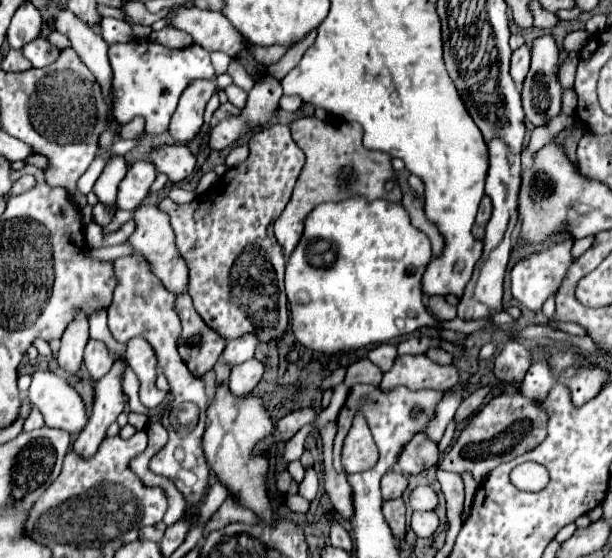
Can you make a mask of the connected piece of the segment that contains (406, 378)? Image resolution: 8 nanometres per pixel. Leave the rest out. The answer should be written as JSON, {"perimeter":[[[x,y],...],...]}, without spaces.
{"perimeter":[[[398,355],[394,367],[384,373],[382,389],[404,385],[412,391],[438,389],[448,391],[458,383],[458,369],[454,365],[442,367],[430,361],[426,355]]]}

